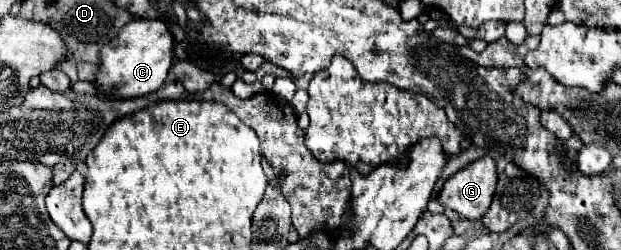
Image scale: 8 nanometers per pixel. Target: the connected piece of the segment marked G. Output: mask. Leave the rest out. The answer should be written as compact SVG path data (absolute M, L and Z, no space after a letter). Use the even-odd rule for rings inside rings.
M490 155L454 173L442 187L438 201L464 219L482 219L496 191L496 163Z

